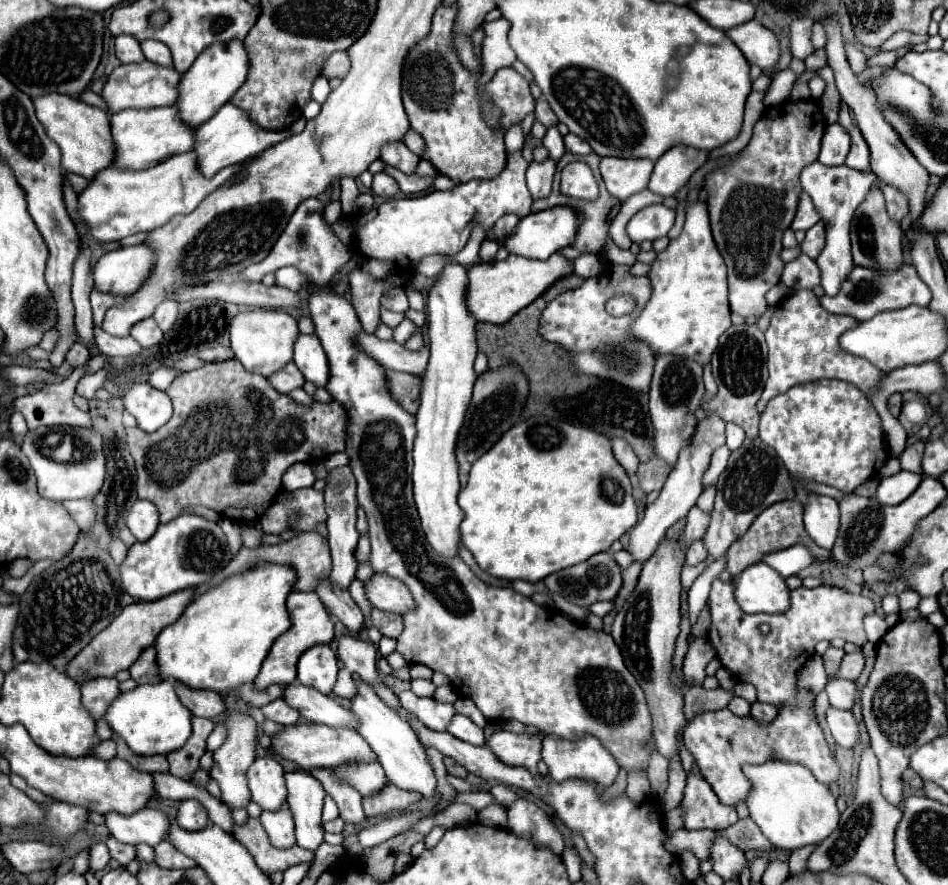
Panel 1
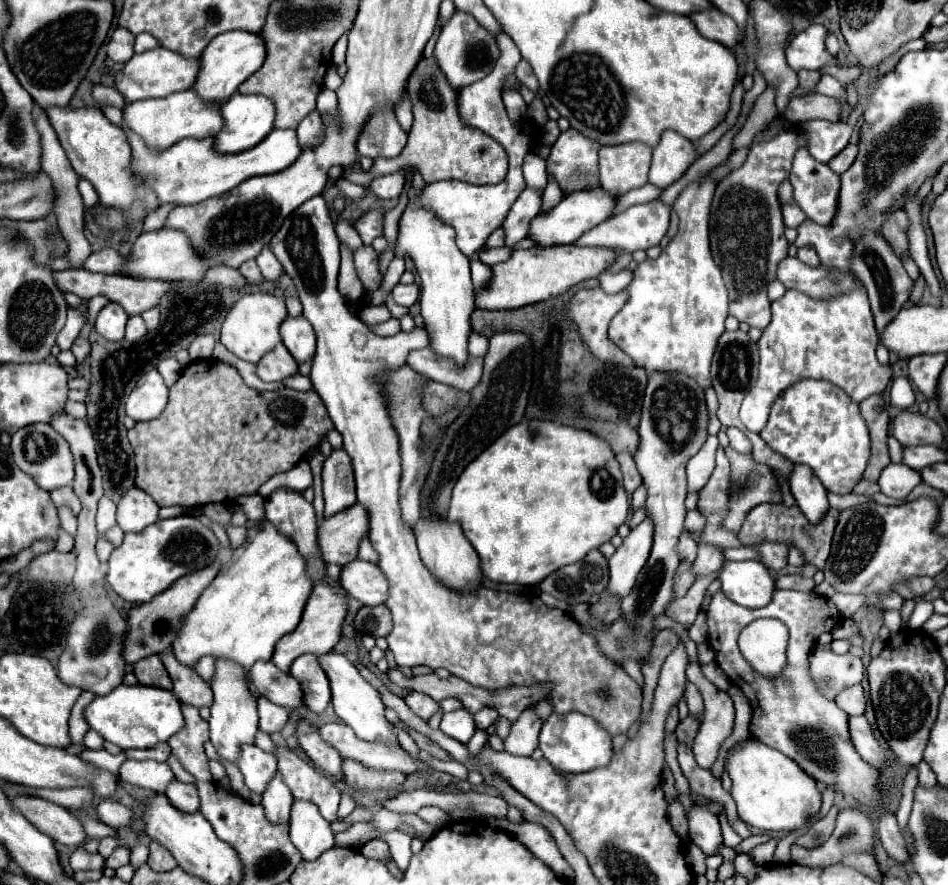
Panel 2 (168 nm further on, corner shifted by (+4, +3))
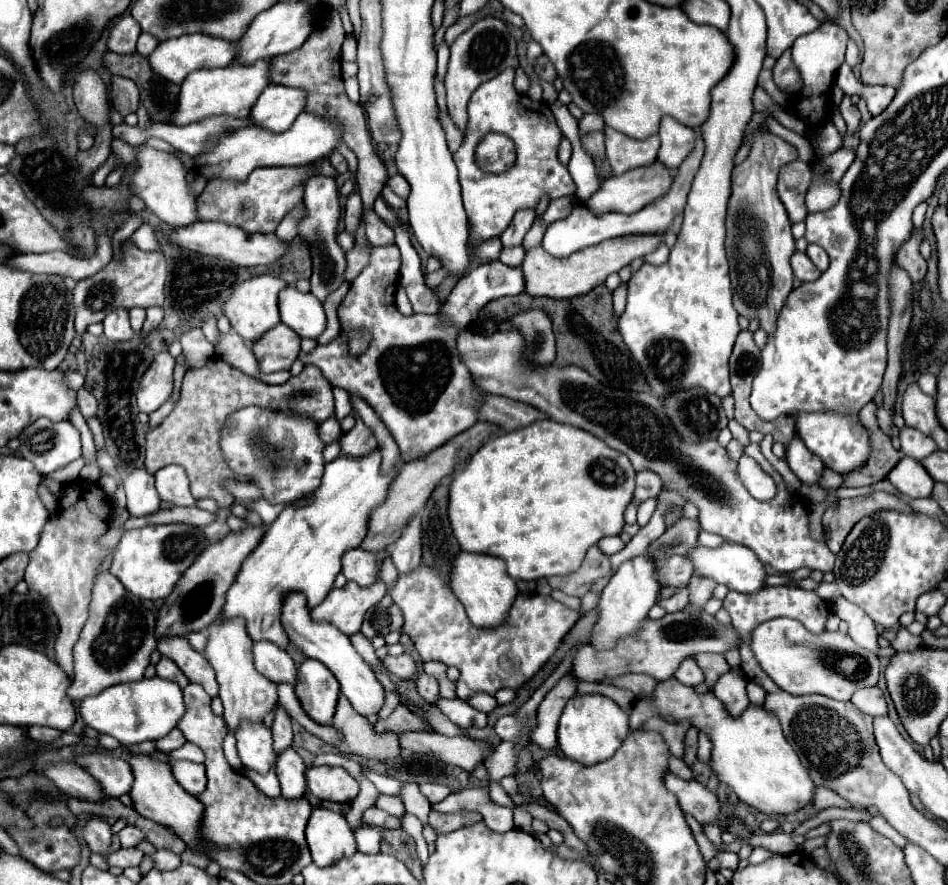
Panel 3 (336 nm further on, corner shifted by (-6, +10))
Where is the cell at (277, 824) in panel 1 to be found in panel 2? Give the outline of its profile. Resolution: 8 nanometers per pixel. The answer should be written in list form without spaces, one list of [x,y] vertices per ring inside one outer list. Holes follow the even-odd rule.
[[[277,772],[273,776],[273,780],[267,784],[261,804],[263,804],[269,820],[273,820],[273,824],[287,824],[289,822],[289,812],[293,806],[293,794],[287,788],[287,784],[283,782],[281,772]]]

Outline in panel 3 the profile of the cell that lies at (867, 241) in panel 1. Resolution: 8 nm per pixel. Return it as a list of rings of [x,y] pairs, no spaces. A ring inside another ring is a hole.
[[[895,261],[891,265],[889,271],[889,305],[891,305],[891,317],[889,317],[889,335],[887,335],[887,349],[889,349],[889,363],[887,363],[887,371],[885,371],[885,379],[883,379],[883,407],[879,407],[877,411],[877,419],[879,419],[879,427],[889,435],[889,427],[893,425],[891,419],[891,409],[897,397],[897,383],[899,383],[899,375],[901,375],[901,357],[903,357],[903,345],[905,345],[905,337],[907,337],[907,329],[911,323],[911,305],[913,305],[913,283],[911,277],[907,277],[907,271],[903,267],[899,267]]]

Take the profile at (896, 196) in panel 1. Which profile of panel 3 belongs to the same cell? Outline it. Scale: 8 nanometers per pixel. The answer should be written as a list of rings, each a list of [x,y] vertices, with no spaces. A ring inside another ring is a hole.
[[[913,229],[911,237],[897,251],[899,265],[911,275],[913,281],[921,281],[927,273],[927,261],[919,253],[919,245],[923,239],[925,239],[923,229]]]

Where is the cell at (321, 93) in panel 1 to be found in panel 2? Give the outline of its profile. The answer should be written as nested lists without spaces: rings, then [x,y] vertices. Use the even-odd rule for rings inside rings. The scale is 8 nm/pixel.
[[[323,88],[317,98],[317,112],[319,114],[335,114],[337,112],[337,94],[333,90]]]

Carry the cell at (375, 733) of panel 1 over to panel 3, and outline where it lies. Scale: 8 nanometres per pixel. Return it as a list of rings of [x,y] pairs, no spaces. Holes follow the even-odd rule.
[[[289,593],[289,597],[285,597],[281,621],[283,621],[283,627],[285,627],[291,643],[297,645],[307,657],[317,659],[323,665],[327,665],[327,669],[337,677],[337,681],[341,685],[341,693],[351,701],[353,709],[359,715],[369,717],[369,715],[377,715],[381,711],[381,707],[385,705],[385,689],[383,689],[383,685],[379,685],[371,667],[359,657],[359,653],[355,653],[355,647],[351,645],[347,635],[343,635],[333,625],[317,623],[311,619],[309,609],[305,607],[305,597],[301,593]]]

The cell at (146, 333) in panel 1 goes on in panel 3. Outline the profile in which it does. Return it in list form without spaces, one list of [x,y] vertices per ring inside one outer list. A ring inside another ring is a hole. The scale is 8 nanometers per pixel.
[[[135,307],[135,309],[129,309],[129,319],[131,319],[131,327],[135,333],[141,333],[143,329],[143,321],[145,321],[145,311]]]

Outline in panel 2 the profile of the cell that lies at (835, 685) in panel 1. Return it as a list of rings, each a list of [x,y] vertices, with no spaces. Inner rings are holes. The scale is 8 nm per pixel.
[[[853,686],[843,690],[837,698],[835,698],[837,706],[841,710],[845,710],[849,716],[861,716],[865,714],[865,706],[867,706],[867,698],[861,686]]]

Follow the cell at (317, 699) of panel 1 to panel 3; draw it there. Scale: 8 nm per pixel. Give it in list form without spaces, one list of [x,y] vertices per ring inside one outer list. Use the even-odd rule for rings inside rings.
[[[269,641],[255,643],[253,659],[255,659],[255,669],[273,683],[289,683],[289,685],[297,683],[297,667],[293,659],[289,657],[287,651],[279,649],[275,643]]]

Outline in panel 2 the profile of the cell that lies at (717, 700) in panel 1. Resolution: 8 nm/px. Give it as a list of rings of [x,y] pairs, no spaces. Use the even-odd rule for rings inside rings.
[[[689,716],[687,720],[683,720],[683,722],[677,726],[675,734],[677,734],[677,740],[679,740],[681,744],[685,744],[685,746],[691,748],[697,730],[699,730],[699,722],[697,722],[693,716]]]

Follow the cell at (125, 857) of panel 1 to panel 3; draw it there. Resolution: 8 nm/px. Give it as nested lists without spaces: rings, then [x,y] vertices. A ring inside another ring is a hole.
[[[131,847],[131,849],[119,849],[117,853],[109,855],[109,865],[117,865],[121,869],[125,867],[137,867],[141,863],[141,857],[143,857],[143,851],[137,849],[137,847]]]

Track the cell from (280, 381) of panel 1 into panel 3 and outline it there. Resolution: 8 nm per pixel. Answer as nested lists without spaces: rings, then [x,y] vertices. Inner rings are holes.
[[[277,325],[251,345],[263,373],[287,371],[299,357],[299,335],[287,325]]]

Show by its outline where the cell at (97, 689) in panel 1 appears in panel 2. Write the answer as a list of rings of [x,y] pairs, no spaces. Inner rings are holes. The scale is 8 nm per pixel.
[[[81,692],[79,700],[75,702],[73,710],[71,710],[71,720],[69,720],[69,736],[71,736],[71,744],[83,744],[83,736],[89,730],[89,726],[85,724],[83,718],[83,710],[85,706],[95,698],[95,694],[91,692]]]

